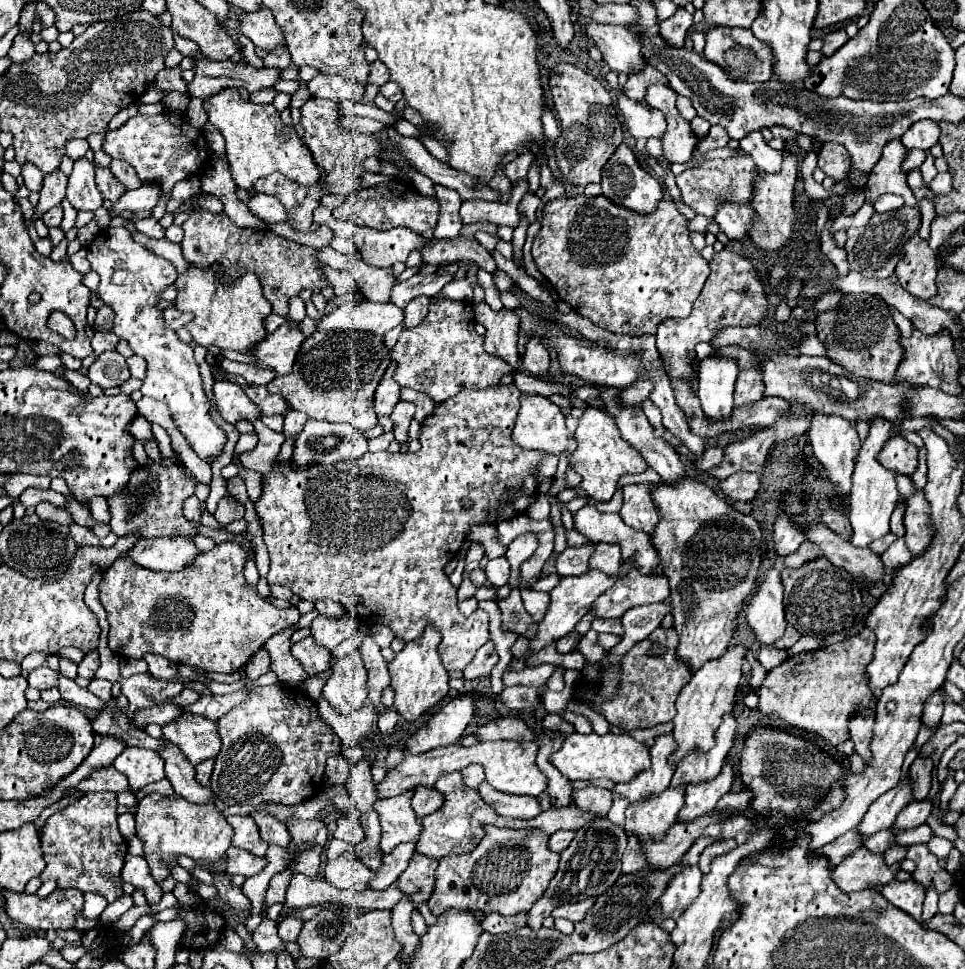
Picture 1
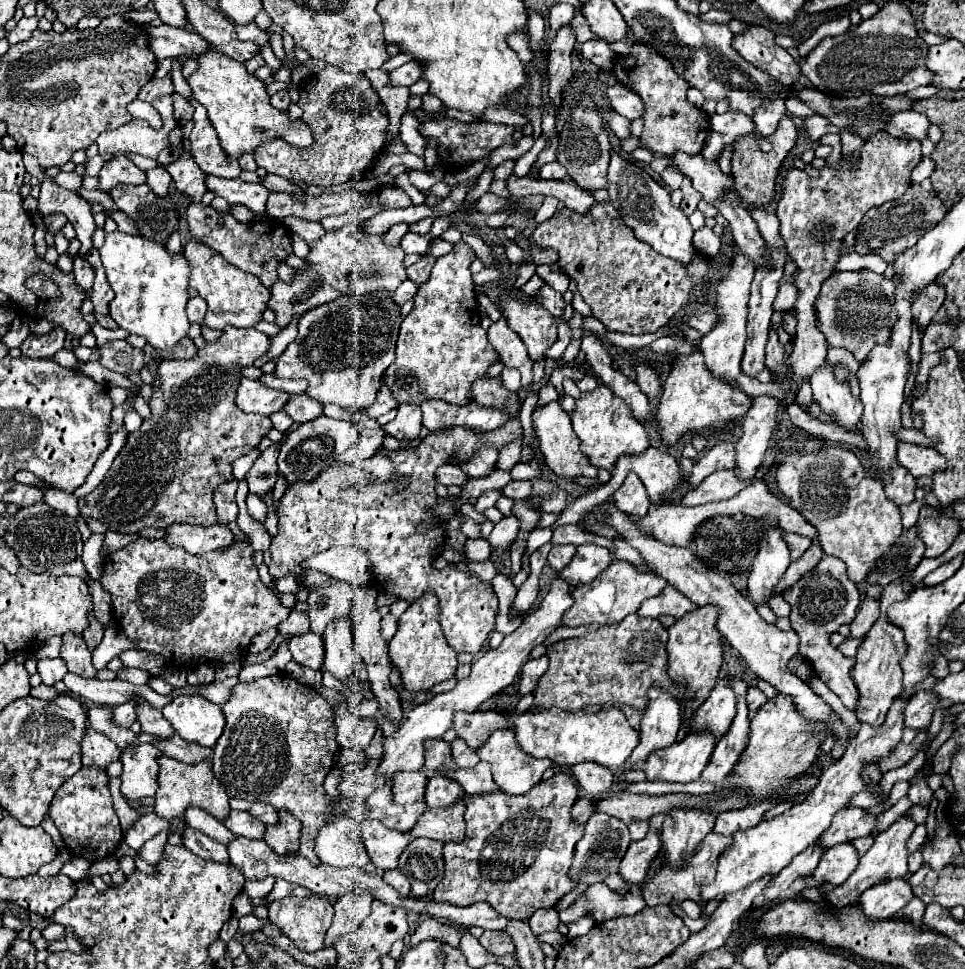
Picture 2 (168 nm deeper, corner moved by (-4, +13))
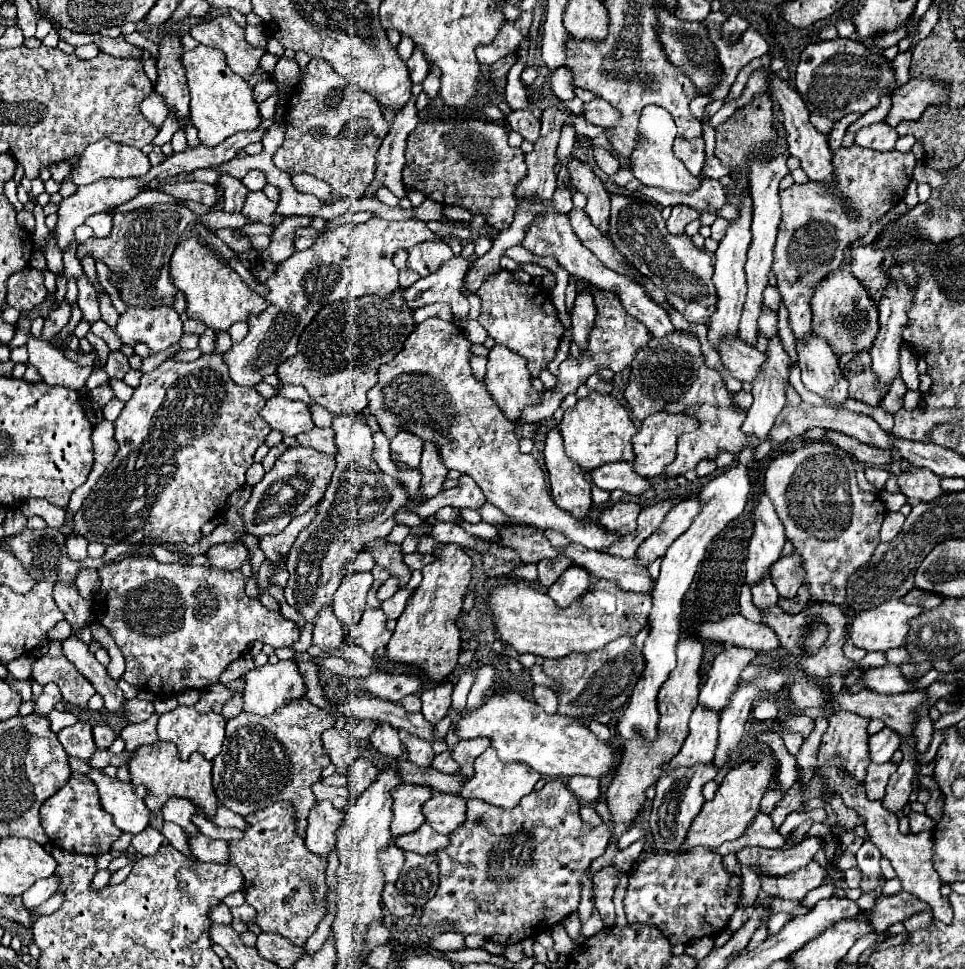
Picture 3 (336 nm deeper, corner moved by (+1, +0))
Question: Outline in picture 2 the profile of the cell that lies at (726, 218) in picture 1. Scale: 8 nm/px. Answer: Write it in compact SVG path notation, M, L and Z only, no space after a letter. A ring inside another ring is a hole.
M678 151L678 153L674 153L672 165L676 165L684 175L688 175L692 179L692 185L712 205L716 205L716 201L720 201L726 193L730 193L730 189L734 185L732 175L726 175L718 163L706 161L700 153L690 157L690 155Z

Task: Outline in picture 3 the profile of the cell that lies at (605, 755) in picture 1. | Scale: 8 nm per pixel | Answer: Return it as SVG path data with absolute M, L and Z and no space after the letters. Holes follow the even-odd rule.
M509 688L485 696L483 704L475 710L459 712L455 732L461 740L485 736L491 740L491 746L503 762L523 762L549 778L571 778L577 774L599 778L613 772L617 766L617 756L611 746L595 738L595 734L577 718L567 718L563 714L549 716L539 704L529 702L521 692Z

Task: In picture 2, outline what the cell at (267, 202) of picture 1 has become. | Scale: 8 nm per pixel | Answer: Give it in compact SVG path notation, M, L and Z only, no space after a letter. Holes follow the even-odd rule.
M206 175L206 185L210 191L224 197L228 203L242 203L250 207L256 213L256 219L264 213L266 199L270 195L270 191L264 185L244 183L240 179L222 179L214 175Z

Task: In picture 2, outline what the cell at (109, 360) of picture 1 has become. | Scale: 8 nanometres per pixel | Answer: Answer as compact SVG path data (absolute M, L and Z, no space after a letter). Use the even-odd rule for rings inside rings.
M108 341L100 347L100 365L104 365L110 371L126 375L128 371L140 373L144 367L144 353L142 349L130 347L126 341Z

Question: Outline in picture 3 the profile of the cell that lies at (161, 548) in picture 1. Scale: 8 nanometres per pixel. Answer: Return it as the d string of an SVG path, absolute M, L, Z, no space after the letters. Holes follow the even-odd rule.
M239 540L211 546L207 556L209 556L211 566L221 568L221 570L239 570L241 564L251 558L247 546L243 542L239 542Z

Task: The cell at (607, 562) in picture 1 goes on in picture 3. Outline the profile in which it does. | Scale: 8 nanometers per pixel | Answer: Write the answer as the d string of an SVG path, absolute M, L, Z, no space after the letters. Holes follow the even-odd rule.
M571 566L549 588L547 594L555 600L555 604L559 608L567 608L567 606L571 606L571 602L575 598L579 598L581 594L585 594L587 588L589 588L589 572L585 568L581 568L581 566Z

